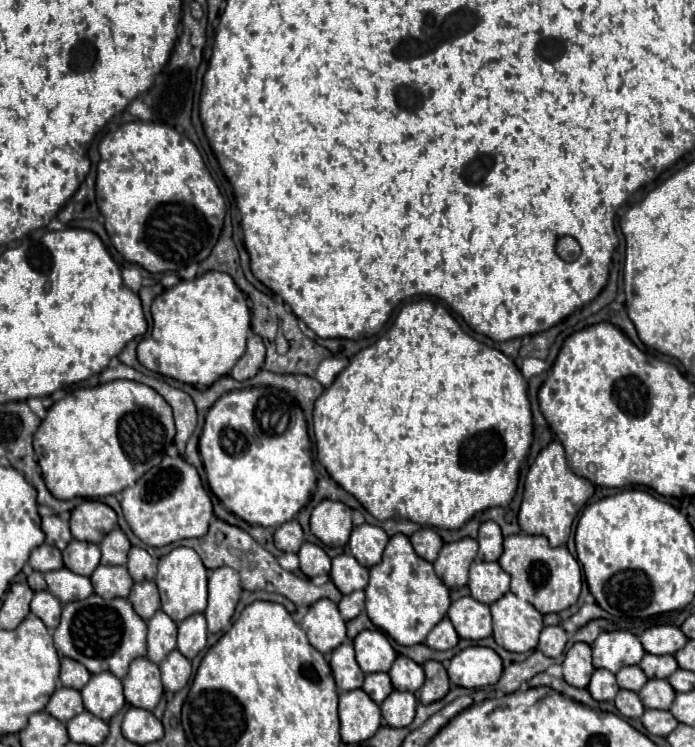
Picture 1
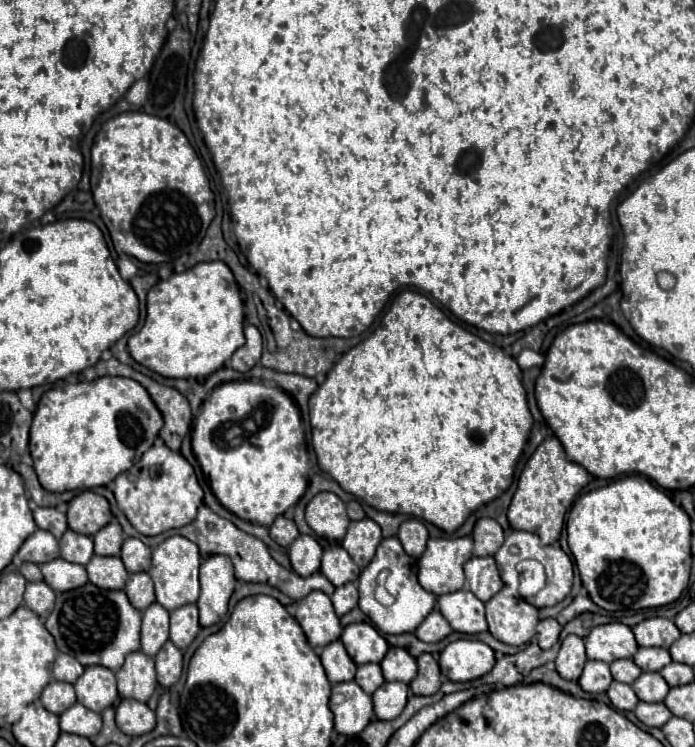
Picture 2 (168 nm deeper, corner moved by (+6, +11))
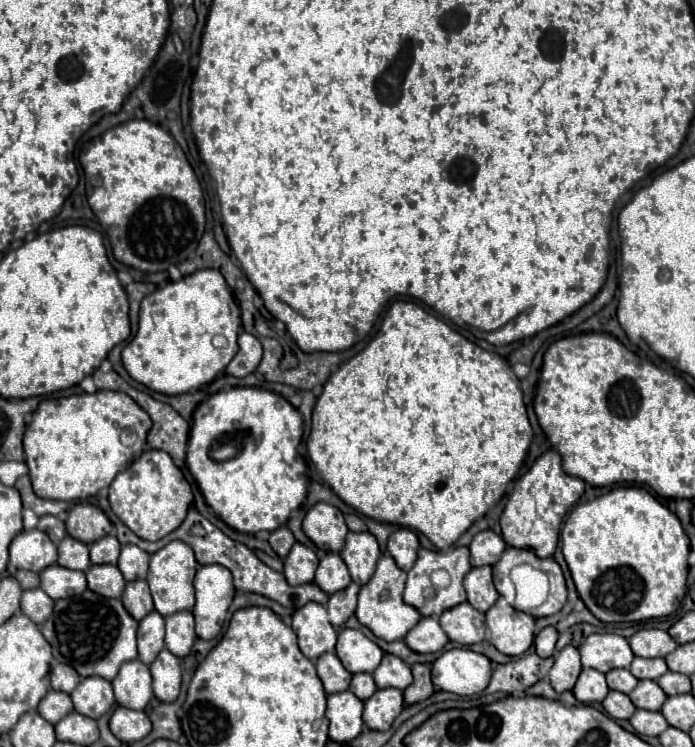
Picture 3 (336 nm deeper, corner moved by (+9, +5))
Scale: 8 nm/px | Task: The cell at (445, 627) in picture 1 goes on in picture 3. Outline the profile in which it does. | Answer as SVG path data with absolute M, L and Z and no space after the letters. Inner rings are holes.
M423 617L407 635L405 643L415 653L437 653L447 645L447 635L437 619Z

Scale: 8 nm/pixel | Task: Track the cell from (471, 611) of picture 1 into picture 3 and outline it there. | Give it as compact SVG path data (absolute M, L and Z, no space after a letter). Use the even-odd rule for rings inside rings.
M461 603L439 617L439 623L451 641L475 645L485 637L485 615L469 603Z

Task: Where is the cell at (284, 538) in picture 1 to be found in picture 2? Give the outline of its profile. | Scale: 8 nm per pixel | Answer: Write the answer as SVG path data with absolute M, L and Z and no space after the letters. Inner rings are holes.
M280 515L276 521L270 525L270 537L280 545L280 547L290 547L290 543L298 537L298 527L292 519Z

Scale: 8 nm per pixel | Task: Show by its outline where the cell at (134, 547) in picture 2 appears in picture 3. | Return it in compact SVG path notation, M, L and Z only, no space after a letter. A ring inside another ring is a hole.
M123 545L121 557L117 567L121 569L125 581L135 581L135 579L145 579L147 569L149 569L149 553L139 549L137 545Z

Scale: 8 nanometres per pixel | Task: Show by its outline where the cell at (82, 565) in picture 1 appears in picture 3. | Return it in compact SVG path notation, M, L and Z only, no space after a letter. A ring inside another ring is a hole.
M65 537L61 543L59 543L59 561L57 561L61 567L67 567L67 569L79 569L79 571L85 571L91 561L89 561L89 547L73 537Z

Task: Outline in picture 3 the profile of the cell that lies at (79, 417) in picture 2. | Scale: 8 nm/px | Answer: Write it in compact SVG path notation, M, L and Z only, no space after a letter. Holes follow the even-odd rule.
M97 391L93 395L83 393L59 399L43 399L37 411L33 413L33 421L29 423L23 439L25 465L29 467L29 477L35 495L43 499L61 499L61 501L87 499L97 495L101 489L111 485L111 481L119 471L127 469L143 453L149 429L151 429L149 415L125 393Z

